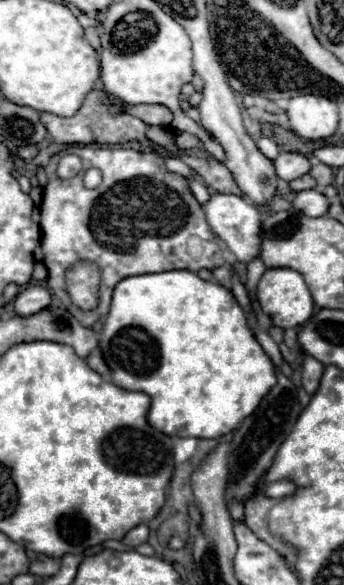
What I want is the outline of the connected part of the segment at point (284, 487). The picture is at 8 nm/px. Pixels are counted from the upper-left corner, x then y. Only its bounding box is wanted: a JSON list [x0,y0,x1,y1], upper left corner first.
[264,480,296,498]

